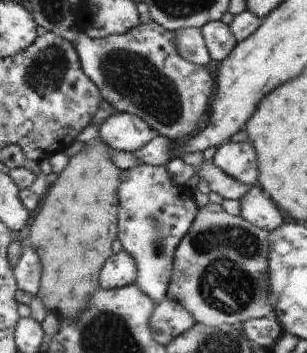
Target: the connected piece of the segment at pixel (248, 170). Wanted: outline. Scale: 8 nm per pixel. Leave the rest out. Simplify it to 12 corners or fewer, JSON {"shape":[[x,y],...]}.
{"shape":[[230,141],[213,158],[225,174],[258,184],[258,160],[249,142]]}

